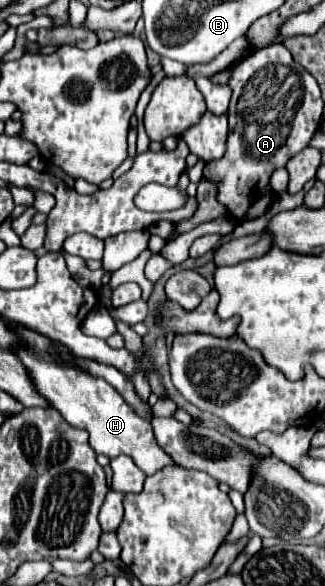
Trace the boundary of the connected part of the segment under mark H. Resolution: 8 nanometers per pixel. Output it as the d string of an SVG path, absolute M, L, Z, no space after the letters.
M18 352L18 356L32 374L36 390L50 402L50 406L56 408L70 426L86 430L90 434L90 448L96 454L104 454L108 458L126 454L146 476L156 474L164 466L174 466L174 460L158 446L152 424L136 416L134 410L124 402L124 398L120 398L120 394L112 386L108 386L108 382L104 382L102 378L92 378L90 374L76 368L52 364L50 360L36 360L30 356L30 352Z

